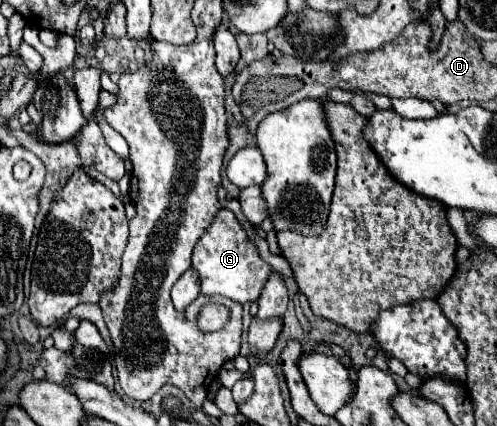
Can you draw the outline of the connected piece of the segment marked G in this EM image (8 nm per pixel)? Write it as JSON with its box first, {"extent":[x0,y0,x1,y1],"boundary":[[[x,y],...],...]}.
{"extent":[193,209,271,303],"boundary":[[[219,209],[213,223],[203,233],[193,251],[193,269],[201,279],[201,293],[223,295],[239,303],[253,303],[259,299],[271,267],[259,257],[257,247],[249,241],[241,223],[229,209]]]}

